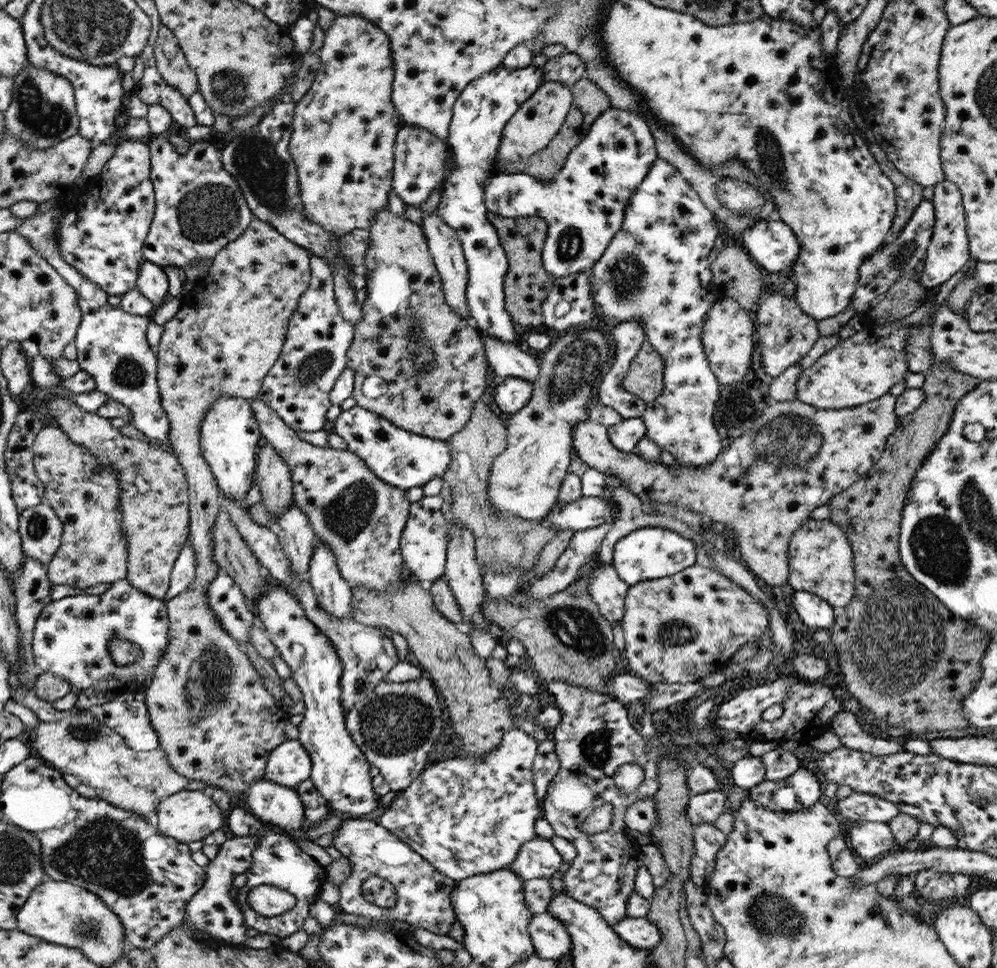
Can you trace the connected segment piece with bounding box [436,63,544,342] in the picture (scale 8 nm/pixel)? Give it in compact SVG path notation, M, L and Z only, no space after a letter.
M532 63L518 70L500 66L488 74L482 75L476 81L470 82L461 93L461 97L457 99L453 108L453 122L449 127L449 138L446 140L450 150L448 162L452 162L452 167L449 167L448 178L445 178L440 184L441 201L436 212L457 232L464 247L465 261L468 263L469 269L468 307L472 313L473 325L481 334L497 336L498 340L504 342L511 342L516 338L513 317L506 308L504 299L505 276L509 272L509 261L505 249L501 245L497 228L487 217L489 212L485 204L486 186L490 178L501 173L497 150L501 145L505 126L510 118L513 118L514 114L533 97L542 84L544 84L544 70Z

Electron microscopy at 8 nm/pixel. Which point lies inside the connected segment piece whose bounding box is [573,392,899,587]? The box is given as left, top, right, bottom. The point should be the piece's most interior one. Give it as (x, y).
(764, 485)

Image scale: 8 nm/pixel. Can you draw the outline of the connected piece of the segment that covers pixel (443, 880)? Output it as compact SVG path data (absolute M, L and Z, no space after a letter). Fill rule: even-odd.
M367 819L344 820L336 831L333 846L341 852L342 858L350 860L352 870L350 876L339 885L340 898L336 903L339 910L348 914L357 914L366 917L373 923L380 921L390 922L401 920L410 926L425 928L434 934L448 934L452 924L457 921L457 913L453 907L452 894L457 881L449 875L442 874L428 860L424 859L409 844L402 842L393 831L386 830L381 824ZM370 876L380 876L394 885L397 894L397 901L394 907L382 908L366 901L362 895L362 884Z

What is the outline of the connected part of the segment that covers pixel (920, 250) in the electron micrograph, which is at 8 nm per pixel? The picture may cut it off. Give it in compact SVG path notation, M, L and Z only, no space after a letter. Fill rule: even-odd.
M923 200L906 223L900 235L886 242L881 249L874 251L859 268L860 278L857 289L854 291L850 308L856 309L860 314L870 310L870 302L888 292L893 284L903 276L910 274L914 268L924 261L932 239L933 226L936 222L935 208L931 200Z

